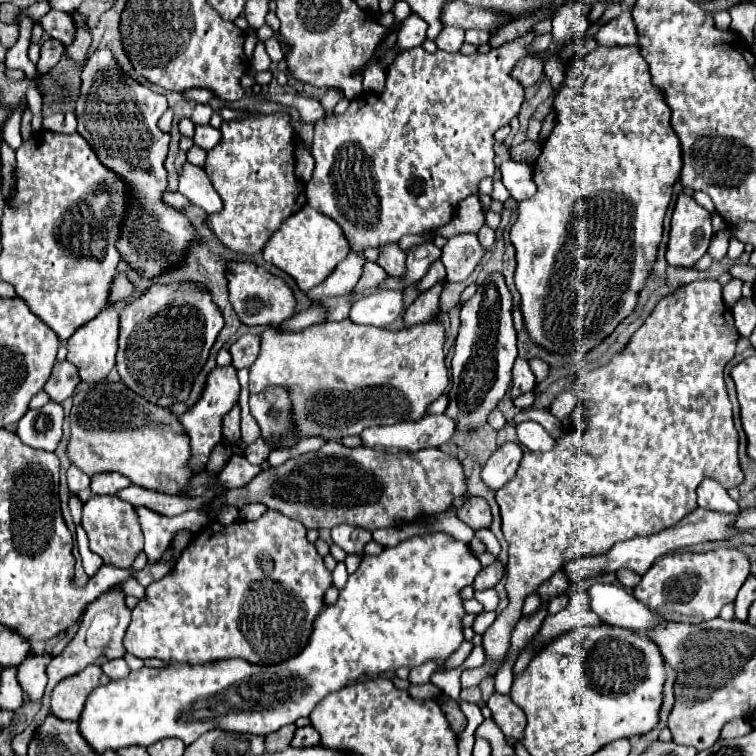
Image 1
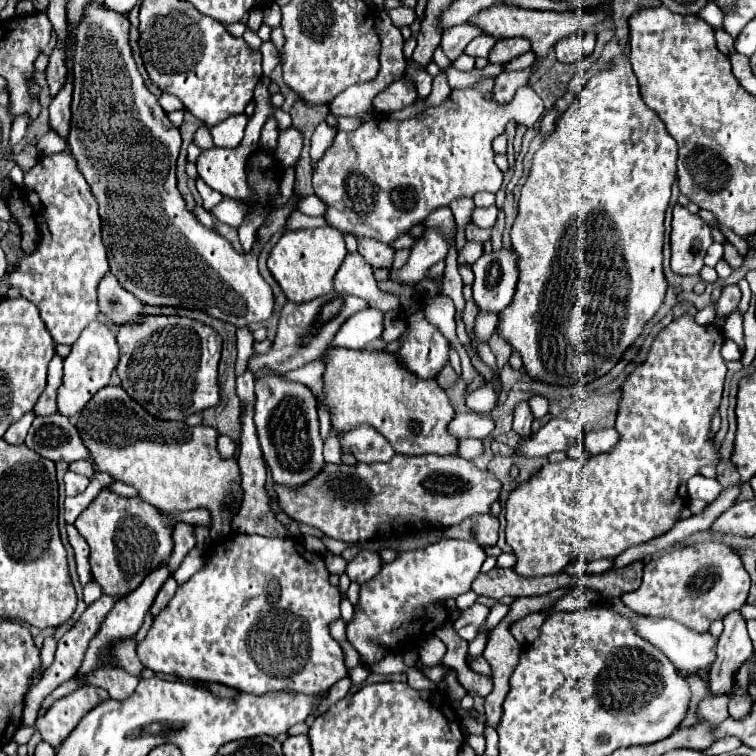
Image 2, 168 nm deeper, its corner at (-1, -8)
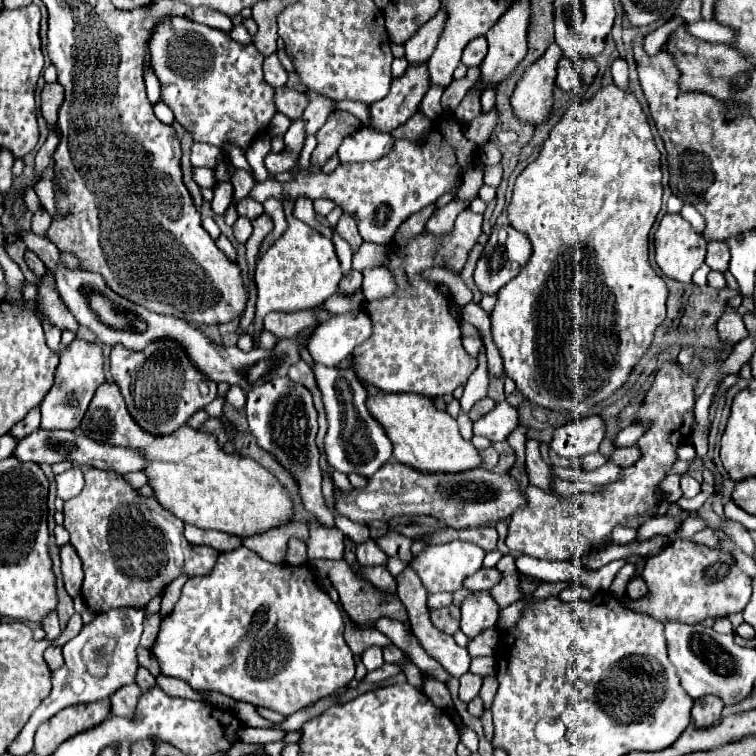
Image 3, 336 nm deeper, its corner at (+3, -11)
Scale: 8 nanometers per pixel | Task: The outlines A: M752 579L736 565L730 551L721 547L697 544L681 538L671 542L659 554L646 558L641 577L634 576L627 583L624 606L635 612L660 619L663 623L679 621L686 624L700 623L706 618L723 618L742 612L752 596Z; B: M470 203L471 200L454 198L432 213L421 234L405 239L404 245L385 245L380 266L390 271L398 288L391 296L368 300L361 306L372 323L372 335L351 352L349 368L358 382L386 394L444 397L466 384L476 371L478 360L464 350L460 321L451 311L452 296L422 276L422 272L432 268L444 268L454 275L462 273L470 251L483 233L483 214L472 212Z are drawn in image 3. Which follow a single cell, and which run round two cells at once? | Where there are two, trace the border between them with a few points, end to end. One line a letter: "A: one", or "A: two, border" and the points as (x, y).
A: two, border (641, 577), (645, 582), (648, 593), (637, 599), (626, 598)
B: two, border (468, 209), (465, 209), (455, 219), (451, 229), (446, 234), (440, 235), (425, 230)

